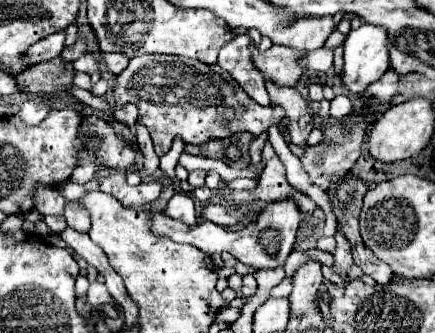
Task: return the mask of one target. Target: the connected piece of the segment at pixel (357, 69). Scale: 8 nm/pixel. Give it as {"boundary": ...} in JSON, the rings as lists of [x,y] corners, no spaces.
{"boundary":[[[363,23],[359,29],[347,35],[343,43],[345,65],[341,83],[351,93],[363,93],[367,85],[377,81],[389,69],[389,51],[387,51],[387,31]]]}

